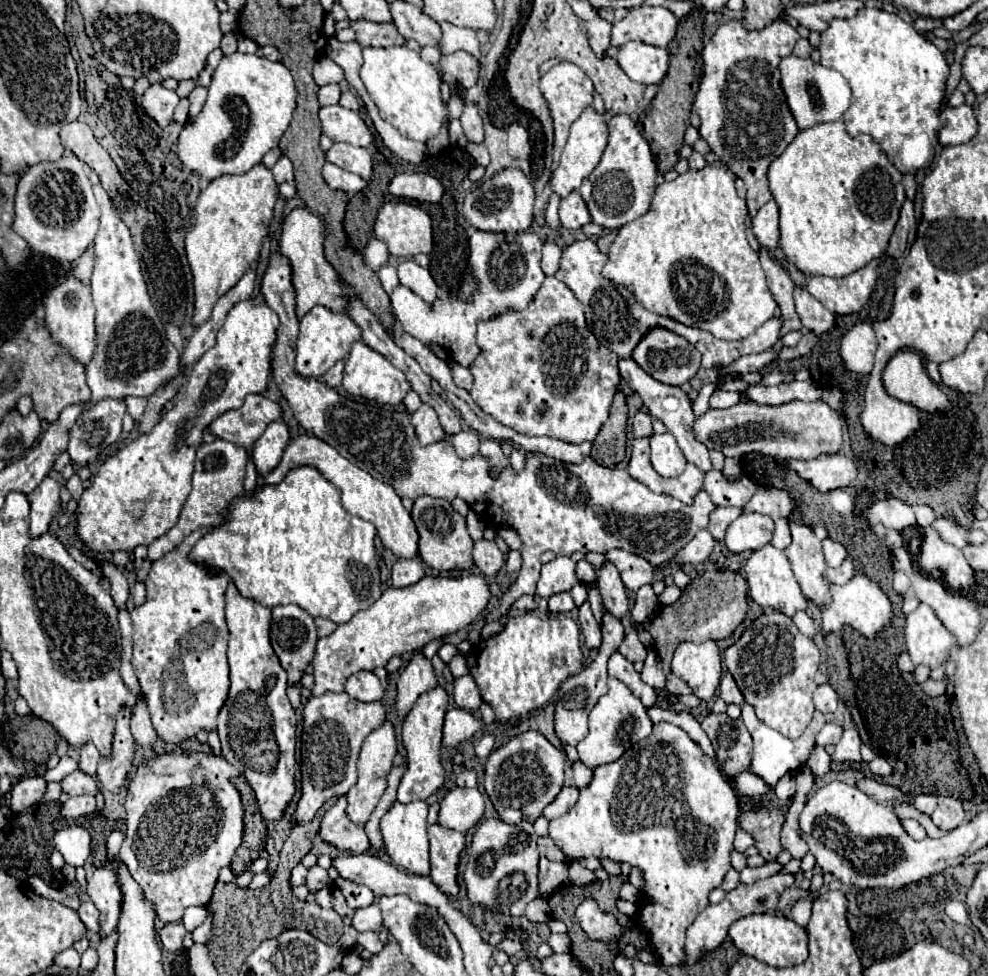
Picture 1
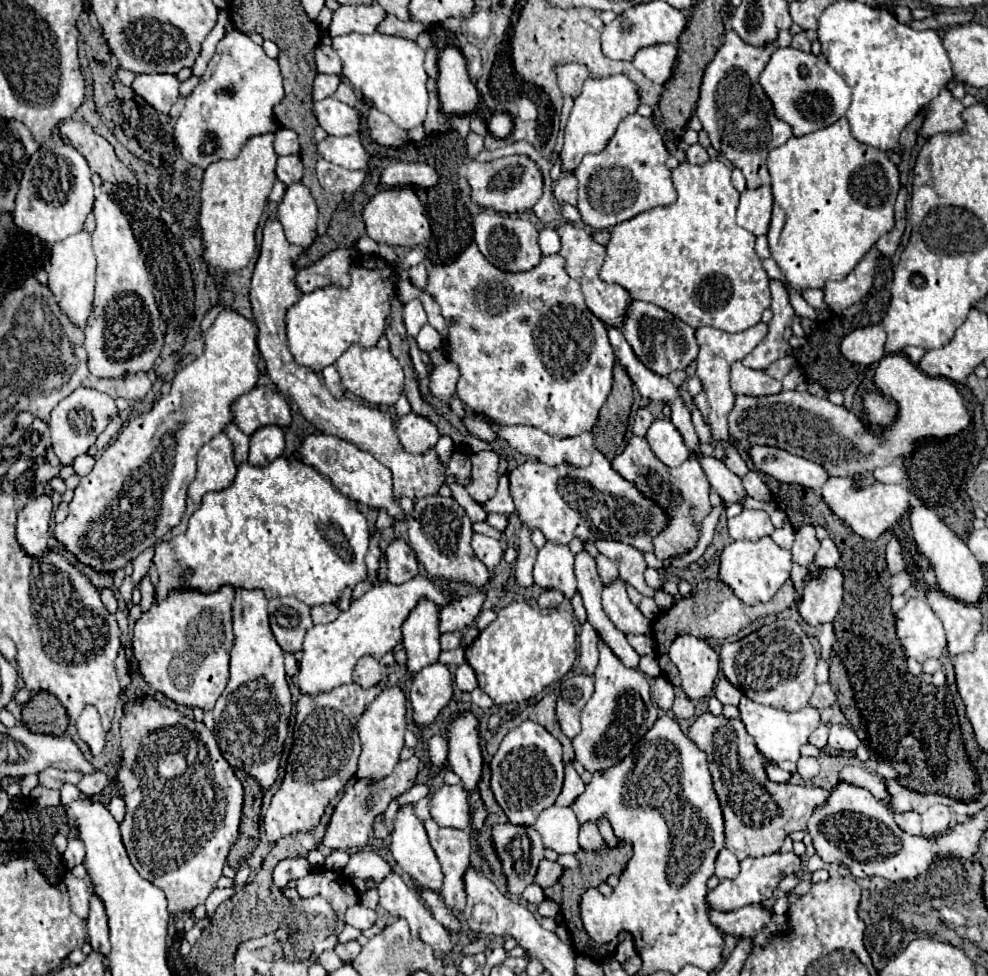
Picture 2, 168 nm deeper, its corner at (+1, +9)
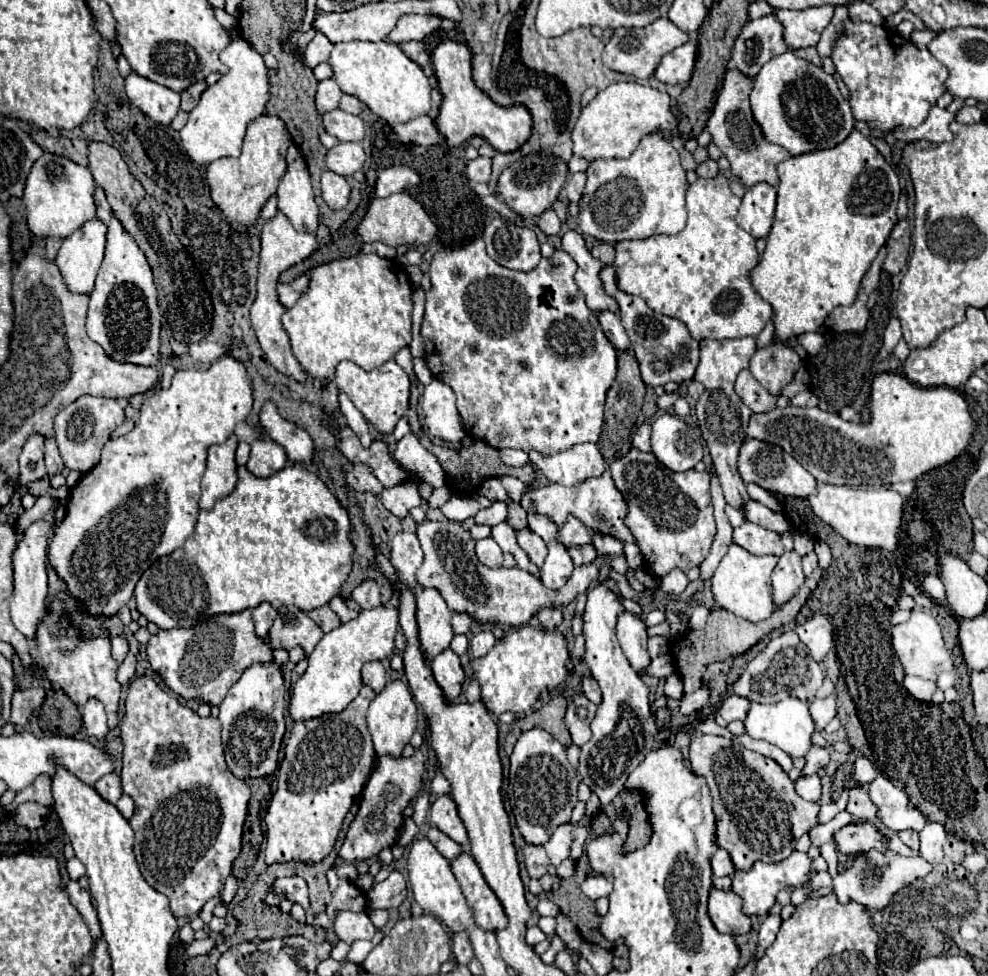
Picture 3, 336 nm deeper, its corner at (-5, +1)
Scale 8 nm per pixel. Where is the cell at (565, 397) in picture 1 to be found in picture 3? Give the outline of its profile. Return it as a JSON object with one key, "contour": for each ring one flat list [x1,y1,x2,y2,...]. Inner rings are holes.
{"contour":[[476,238,464,246,446,246,446,248,438,250,430,262,428,274,430,274,432,288,426,292,426,312,424,312,424,320,420,326,420,334,426,344,424,360,428,364,432,376,436,376,438,380,442,380,444,384,448,384,454,390,456,406,458,406,458,412,460,412,460,418,462,418,462,424,464,424,464,430,468,436,472,436,492,448,518,448,524,452,536,450,544,456,552,456,552,454,570,450,574,444,598,442,598,436,602,432,602,422,604,422,604,418,602,418,604,416,604,400,606,400,606,392,616,376,618,352,610,344,610,340,604,336,596,314,586,306,584,294,580,292,580,288,574,282,576,262,572,260,570,254,566,254,564,250,556,250,550,258,542,258,534,270,516,272,516,270,508,270,508,268,496,264,486,254,484,240]]}

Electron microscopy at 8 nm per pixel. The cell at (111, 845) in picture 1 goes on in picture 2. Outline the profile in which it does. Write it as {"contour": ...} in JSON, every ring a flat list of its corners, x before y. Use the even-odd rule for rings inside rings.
{"contour":[[116,796,116,798,110,800,108,810,110,810,110,814,114,816,116,822,122,822,124,820,124,800,120,796]]}

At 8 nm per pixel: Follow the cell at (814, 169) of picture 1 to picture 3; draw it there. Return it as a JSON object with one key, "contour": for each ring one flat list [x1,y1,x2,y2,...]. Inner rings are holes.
{"contour":[[858,130,830,150,784,160,778,164,778,176,780,186,774,224,766,238,766,250,760,256,760,262,750,270,750,280,756,292,772,304,774,342,790,344,804,332,816,332,836,306,850,306,856,300,862,276,896,224,900,184,894,168]]}

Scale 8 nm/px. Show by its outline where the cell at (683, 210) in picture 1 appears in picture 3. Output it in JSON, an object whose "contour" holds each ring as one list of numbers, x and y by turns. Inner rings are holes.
{"contour":[[718,174,716,178,698,178,690,184,686,194,688,224,678,236,652,236,646,240,622,240,616,244,614,268,618,272,618,288,622,292,640,296,654,312,666,314,684,322,694,340,704,338,742,338,758,336,772,318,770,304,754,290,748,272,758,264,758,252,754,238,736,224,740,198,728,188,728,178]]}

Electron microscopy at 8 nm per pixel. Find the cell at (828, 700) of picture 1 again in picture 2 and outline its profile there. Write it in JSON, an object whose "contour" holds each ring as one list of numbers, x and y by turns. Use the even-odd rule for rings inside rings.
{"contour":[[826,682,826,684,818,684,812,698,810,698,810,706,822,710,822,708,828,708,836,702,836,694,832,690,832,686]]}

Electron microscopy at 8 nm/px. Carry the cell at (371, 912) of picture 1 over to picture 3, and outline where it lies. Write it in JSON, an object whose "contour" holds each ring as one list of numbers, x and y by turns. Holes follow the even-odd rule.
{"contour":[[338,912,336,920,334,920,334,932,342,942,352,944,354,940,360,940,360,938,370,940,374,936,376,928,370,922,366,912,358,912,358,914,356,912]]}

